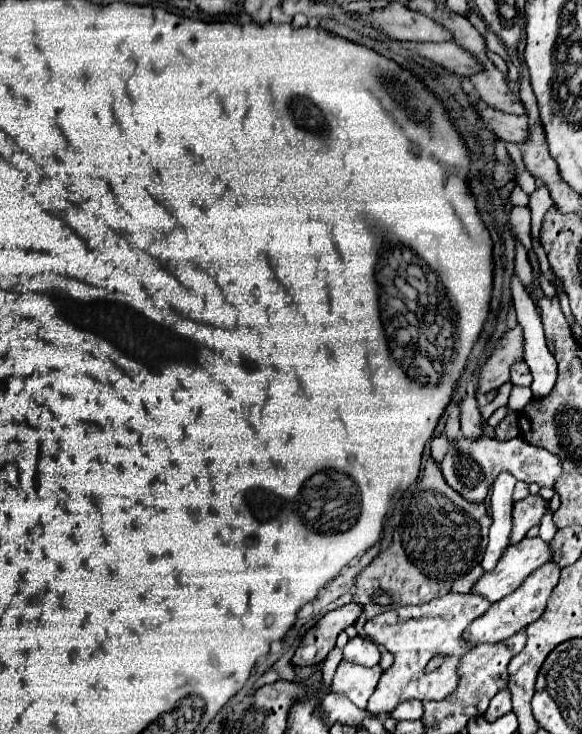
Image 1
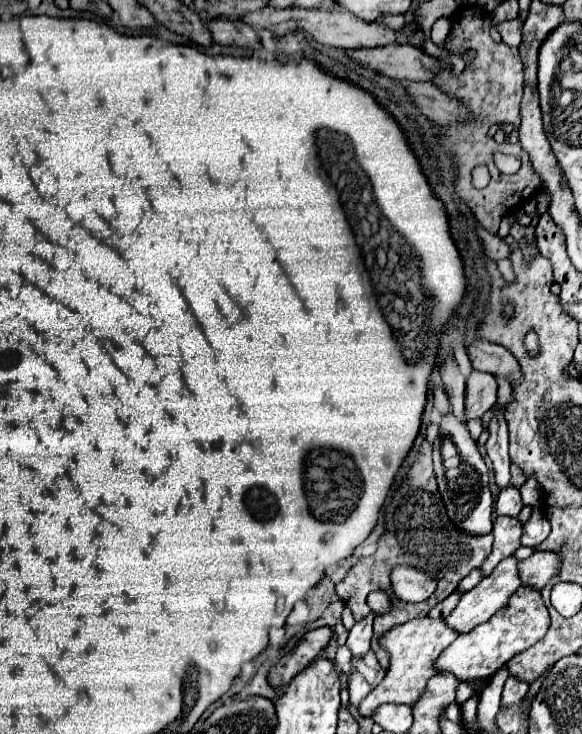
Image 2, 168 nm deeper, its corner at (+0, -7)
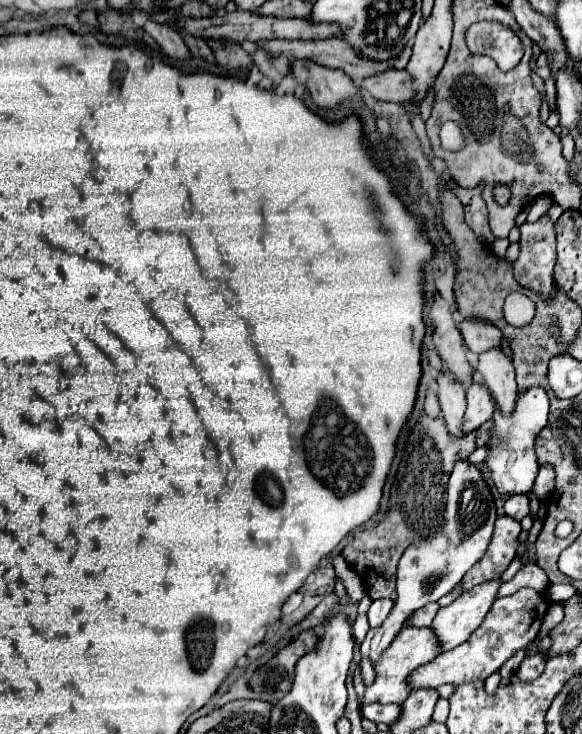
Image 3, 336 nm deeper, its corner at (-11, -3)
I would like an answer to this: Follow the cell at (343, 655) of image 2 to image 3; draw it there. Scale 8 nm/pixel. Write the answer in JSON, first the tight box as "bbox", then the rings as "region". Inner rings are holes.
{"bbox":[352,615,369,643],"region":[[[358,615],[358,619],[356,619],[356,623],[354,623],[354,627],[352,627],[352,635],[354,635],[354,641],[356,643],[362,643],[364,641],[364,637],[366,637],[366,633],[368,633],[369,622],[366,619],[366,615]]]}

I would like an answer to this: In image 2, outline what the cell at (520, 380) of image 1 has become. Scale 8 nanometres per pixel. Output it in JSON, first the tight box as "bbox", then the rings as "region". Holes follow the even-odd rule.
{"bbox":[467,339,521,381],"region":[[[477,339],[467,347],[467,355],[471,359],[473,369],[477,371],[491,373],[491,375],[505,375],[509,381],[521,377],[517,359],[497,343]]]}

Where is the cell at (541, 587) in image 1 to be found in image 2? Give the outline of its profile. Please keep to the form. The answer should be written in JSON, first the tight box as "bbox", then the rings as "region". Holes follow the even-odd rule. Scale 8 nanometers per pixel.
{"bbox":[435,587,549,681],"region":[[[519,587],[513,597],[489,621],[477,625],[471,633],[459,635],[435,661],[437,673],[451,673],[459,681],[473,681],[491,677],[513,655],[529,649],[549,629],[549,613],[541,593],[531,587]]]}

